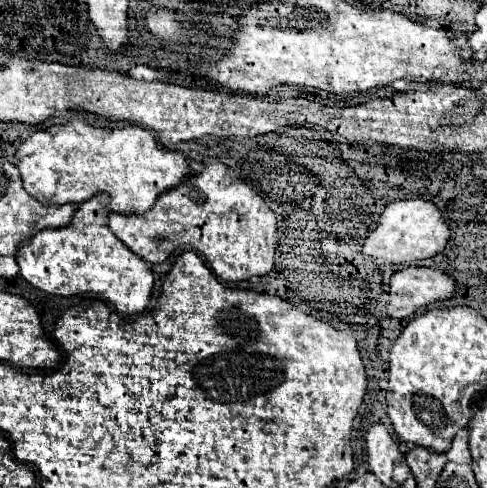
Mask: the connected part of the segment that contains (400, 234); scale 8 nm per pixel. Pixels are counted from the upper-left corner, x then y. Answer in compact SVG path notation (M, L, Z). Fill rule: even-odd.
M395 201L383 211L377 227L371 231L369 253L371 257L381 257L387 263L407 267L419 259L443 253L449 239L451 229L443 213L435 205L431 205L431 201Z

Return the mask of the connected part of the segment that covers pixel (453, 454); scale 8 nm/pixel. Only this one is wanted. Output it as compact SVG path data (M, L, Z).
M467 429L459 431L453 439L451 449L447 451L447 459L455 461L455 463L471 463L471 453L469 453L467 441L469 441L469 431Z

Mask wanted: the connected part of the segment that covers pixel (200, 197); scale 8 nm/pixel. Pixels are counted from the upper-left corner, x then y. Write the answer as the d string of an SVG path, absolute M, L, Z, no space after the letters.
M207 159L203 169L183 181L177 189L159 195L157 203L147 211L147 215L109 215L109 229L115 237L119 237L133 253L149 263L163 263L173 253L183 249L193 249L199 253L217 277L225 283L241 283L255 275L267 275L275 263L275 235L277 235L277 221L273 211L265 205L265 201L245 185L229 167L225 167L219 159Z

